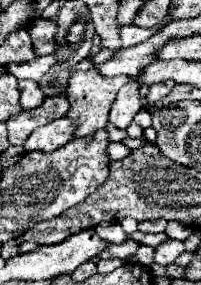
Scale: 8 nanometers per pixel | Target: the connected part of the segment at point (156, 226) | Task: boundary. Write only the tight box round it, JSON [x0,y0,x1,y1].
[138,219,168,233]

